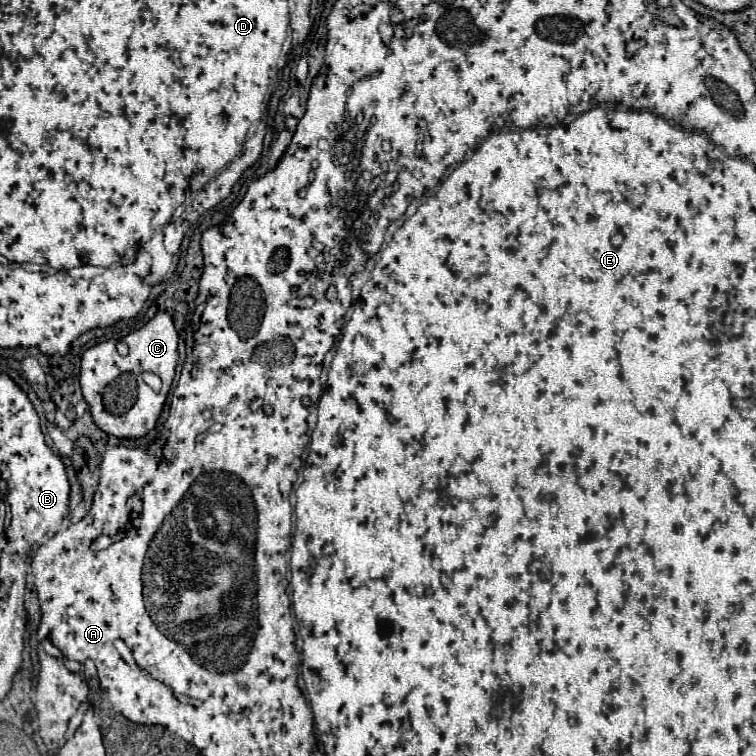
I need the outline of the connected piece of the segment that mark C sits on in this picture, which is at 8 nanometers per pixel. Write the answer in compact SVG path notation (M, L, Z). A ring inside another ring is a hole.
M158 312L144 328L121 339L128 345L128 356L120 356L116 350L117 340L96 344L82 354L80 386L84 400L88 402L94 424L116 438L142 438L158 422L168 390L174 380L178 364L178 332L168 312ZM142 372L154 372L162 380L162 390L156 394L142 380Z

